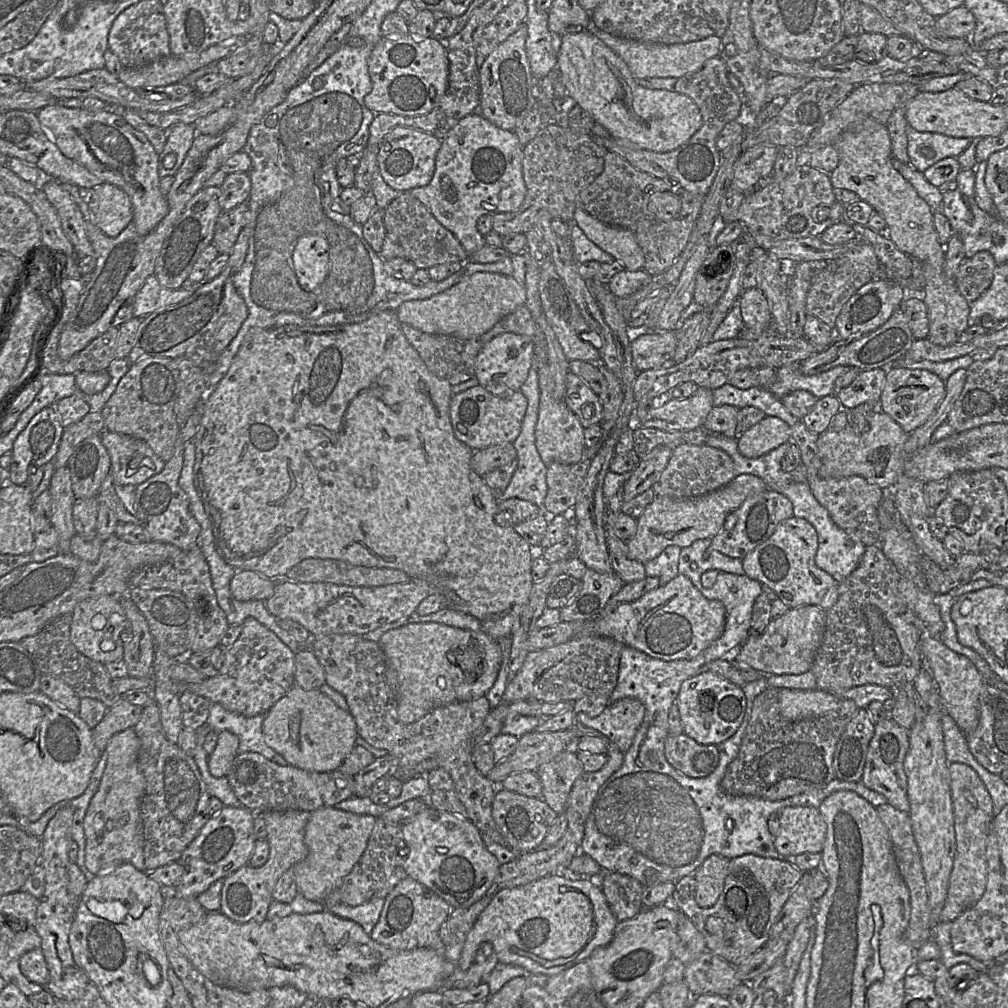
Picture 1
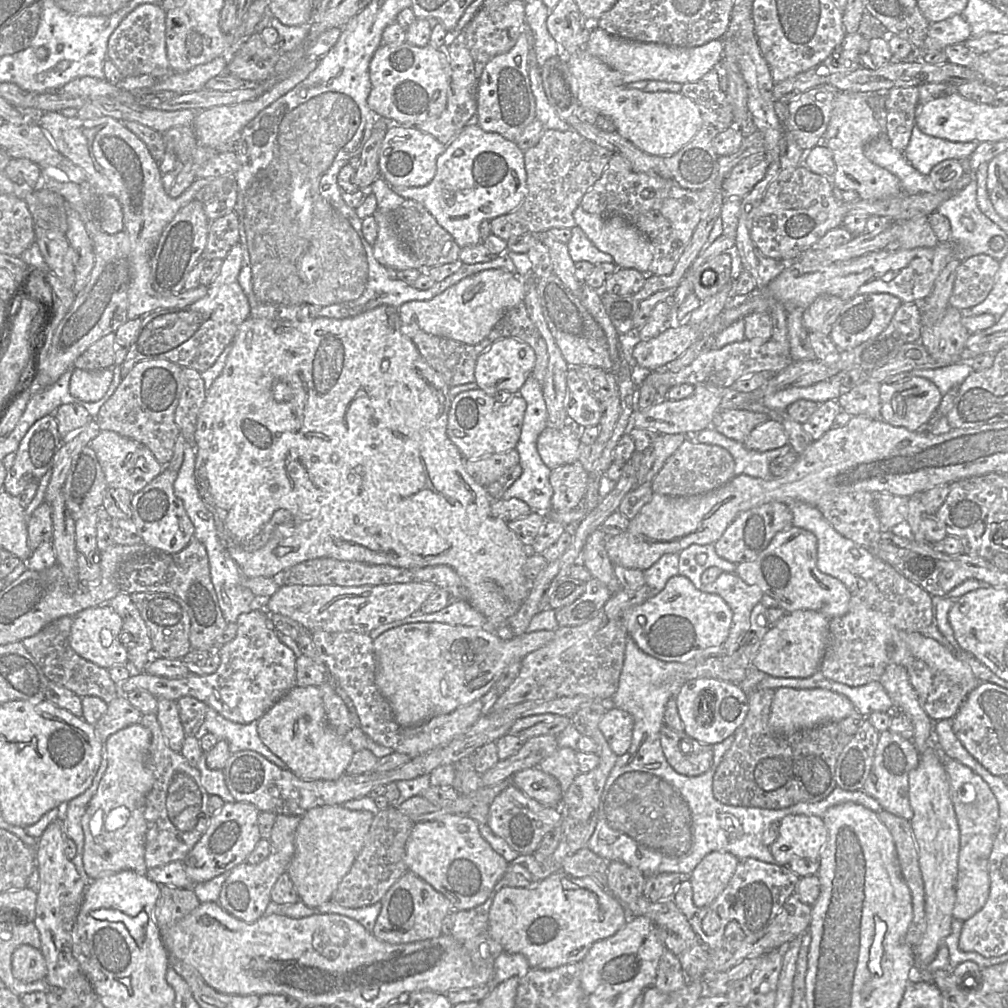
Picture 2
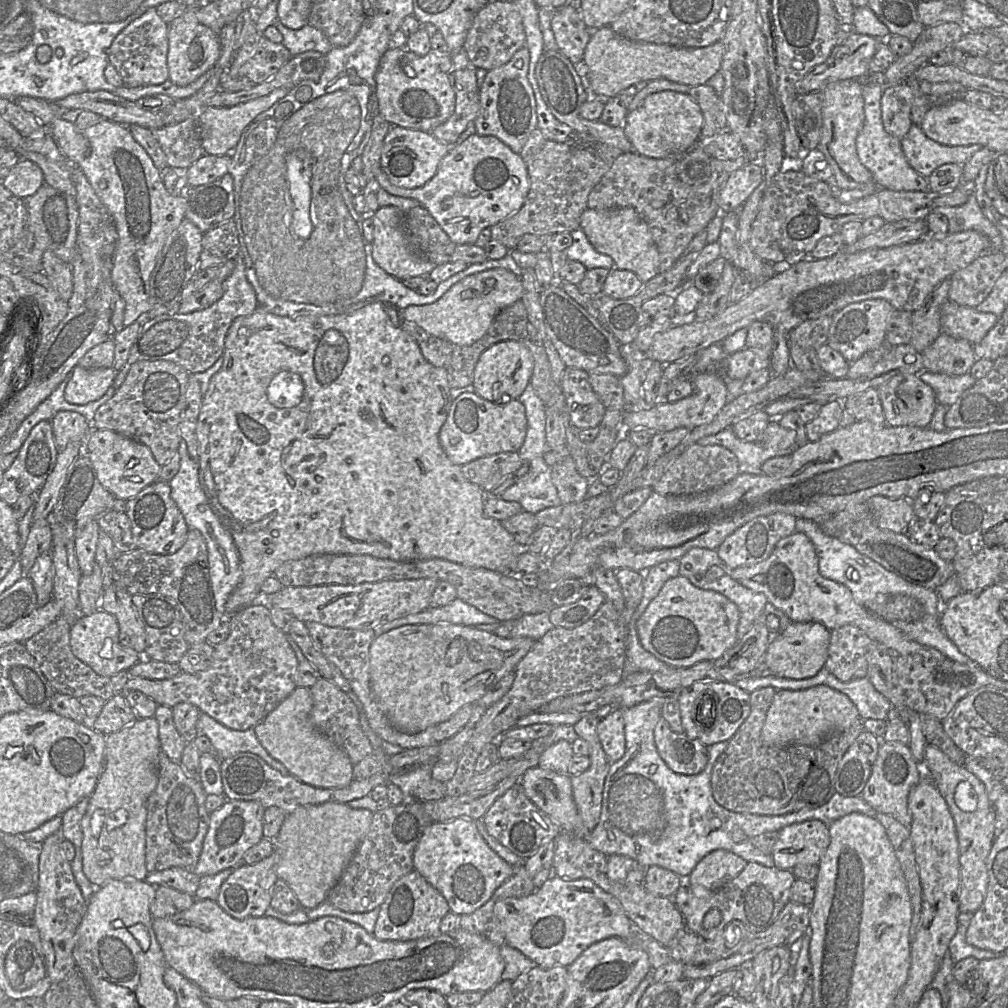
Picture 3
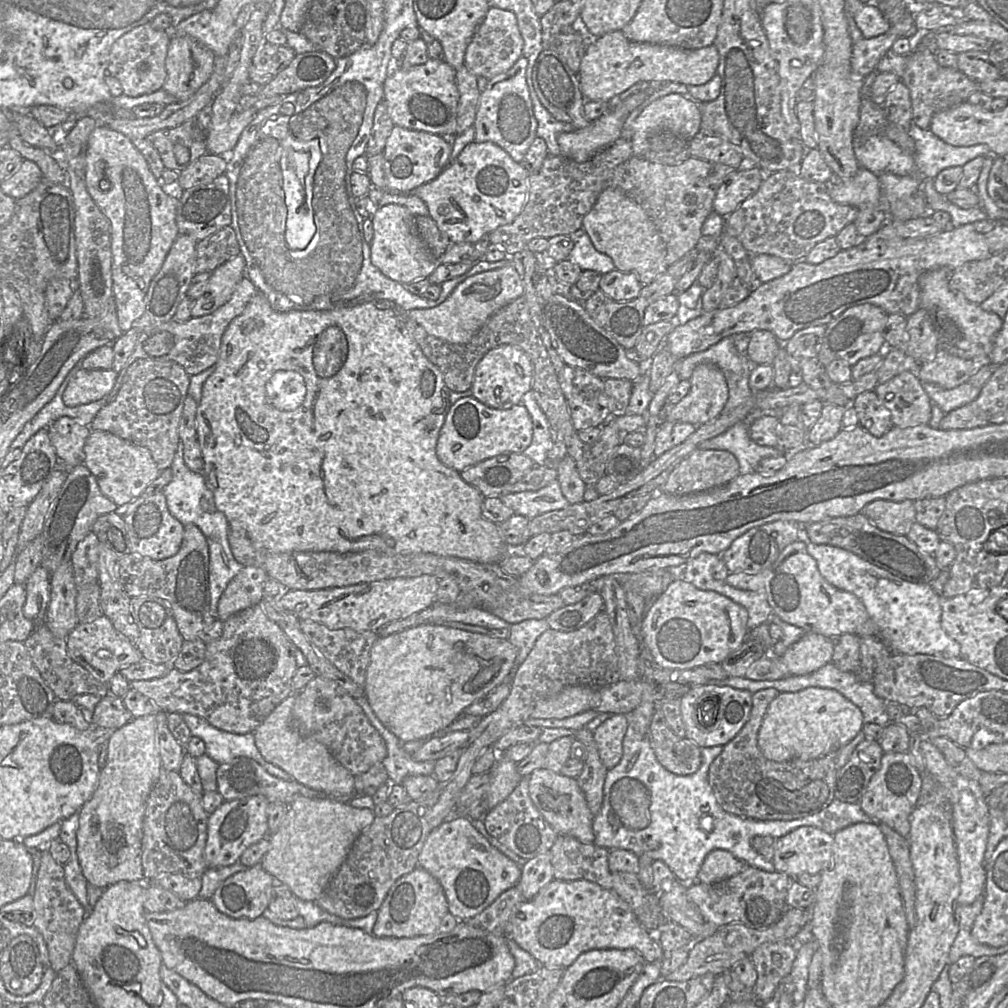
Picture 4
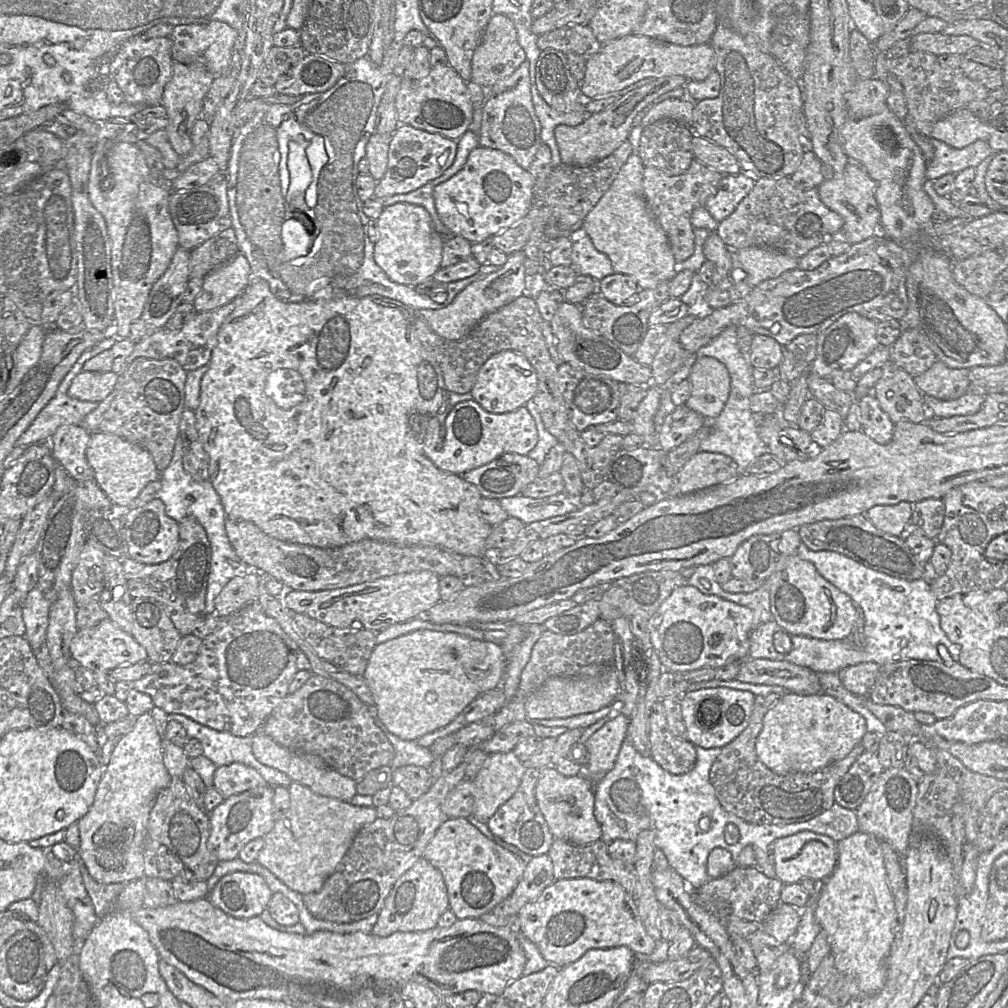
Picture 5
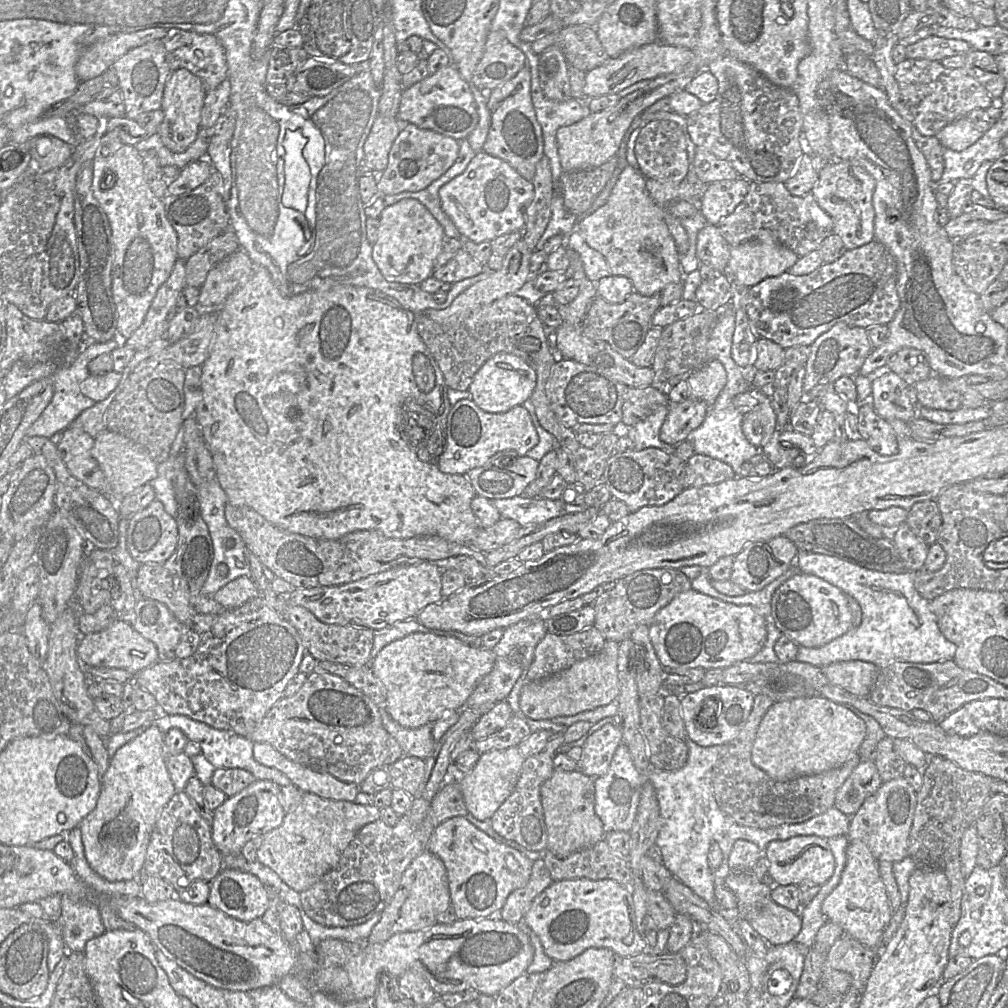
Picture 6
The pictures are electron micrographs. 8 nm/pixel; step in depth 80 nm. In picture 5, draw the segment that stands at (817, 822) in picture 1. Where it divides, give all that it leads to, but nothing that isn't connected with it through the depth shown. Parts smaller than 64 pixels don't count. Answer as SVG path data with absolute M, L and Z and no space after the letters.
M799 832L777 839L770 845L770 852L774 858L776 876L784 884L800 883L805 878L826 880L837 864L837 842L814 832Z

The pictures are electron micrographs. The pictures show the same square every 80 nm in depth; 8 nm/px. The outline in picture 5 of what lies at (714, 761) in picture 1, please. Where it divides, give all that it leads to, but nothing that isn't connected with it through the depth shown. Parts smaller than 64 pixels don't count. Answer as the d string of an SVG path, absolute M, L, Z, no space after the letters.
M657 700L651 708L649 742L651 758L665 771L680 775L694 768L697 755L695 746L671 734L661 700Z

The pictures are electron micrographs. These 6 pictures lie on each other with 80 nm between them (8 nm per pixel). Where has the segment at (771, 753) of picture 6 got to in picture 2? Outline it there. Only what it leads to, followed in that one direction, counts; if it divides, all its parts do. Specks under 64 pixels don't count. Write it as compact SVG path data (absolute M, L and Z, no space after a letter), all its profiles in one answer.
M782 687L775 690L772 700L769 727L776 734L790 734L799 730L839 721L856 710L844 695L823 688L795 689Z

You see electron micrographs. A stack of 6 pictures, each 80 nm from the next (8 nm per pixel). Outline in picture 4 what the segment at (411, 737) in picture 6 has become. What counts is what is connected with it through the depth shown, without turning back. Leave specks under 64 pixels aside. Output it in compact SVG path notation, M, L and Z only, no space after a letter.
M386 728L380 732L380 736L386 745L387 754L382 763L390 783L401 784L408 775L433 775L434 760L415 761L403 749L403 742Z

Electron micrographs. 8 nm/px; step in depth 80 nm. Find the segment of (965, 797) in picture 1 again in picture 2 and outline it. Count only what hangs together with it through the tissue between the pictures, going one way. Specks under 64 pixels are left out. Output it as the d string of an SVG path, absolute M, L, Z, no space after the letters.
M939 748L938 751L940 761L947 773L950 798L959 829L958 874L953 918L965 921L985 905L989 896L990 879L988 860L995 834L998 830L998 803L987 783L977 773L957 760L943 754Z

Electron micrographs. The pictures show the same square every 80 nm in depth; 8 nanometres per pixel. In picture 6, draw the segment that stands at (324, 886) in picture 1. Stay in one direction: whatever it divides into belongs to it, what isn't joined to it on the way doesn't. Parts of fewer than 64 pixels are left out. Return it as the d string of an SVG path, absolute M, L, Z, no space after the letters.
M305 792L301 803L285 815L281 825L263 835L257 861L272 869L282 881L300 893L334 869L357 832L377 819L380 819L379 808L373 804L324 799Z

